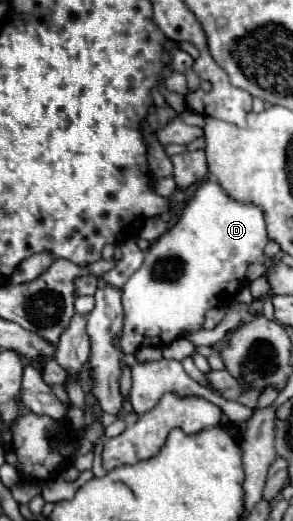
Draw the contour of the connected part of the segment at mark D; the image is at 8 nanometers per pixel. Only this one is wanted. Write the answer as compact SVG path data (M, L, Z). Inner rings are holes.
M213 181L203 183L201 189L197 189L195 197L181 211L175 225L171 225L171 229L149 247L143 265L129 277L123 287L125 325L121 350L125 354L131 354L145 345L163 347L175 341L177 337L201 331L207 311L213 307L221 307L223 303L229 303L235 297L235 293L245 281L247 267L263 257L265 245L267 231L261 209L229 199L229 195L223 193L223 189Z

